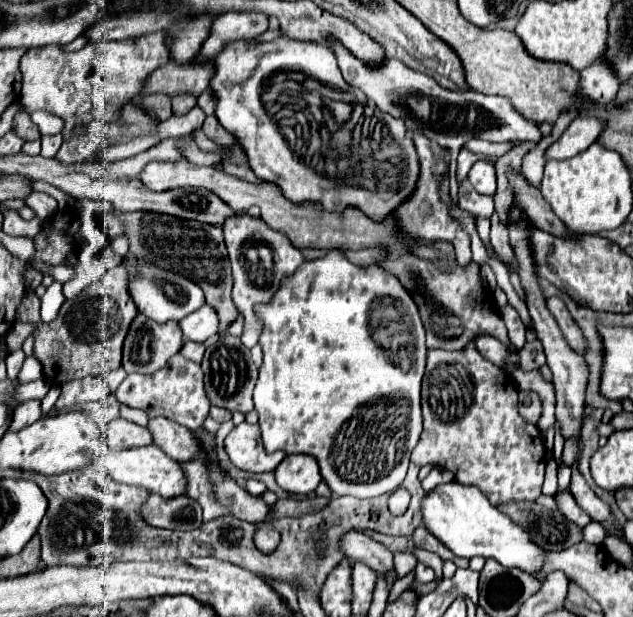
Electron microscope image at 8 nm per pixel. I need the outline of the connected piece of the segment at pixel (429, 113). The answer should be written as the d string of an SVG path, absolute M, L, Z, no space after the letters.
M338 41L328 43L340 61L340 69L344 81L352 87L360 89L376 107L384 113L402 119L408 131L422 131L428 139L436 141L440 147L450 149L450 196L454 203L458 202L458 182L456 179L457 157L462 145L470 139L486 139L492 143L508 143L508 141L532 141L538 143L542 133L534 121L524 119L520 113L504 97L482 95L476 91L448 91L440 87L430 75L414 71L406 67L398 59L388 59L384 65L372 69L364 65L360 59L354 59Z

